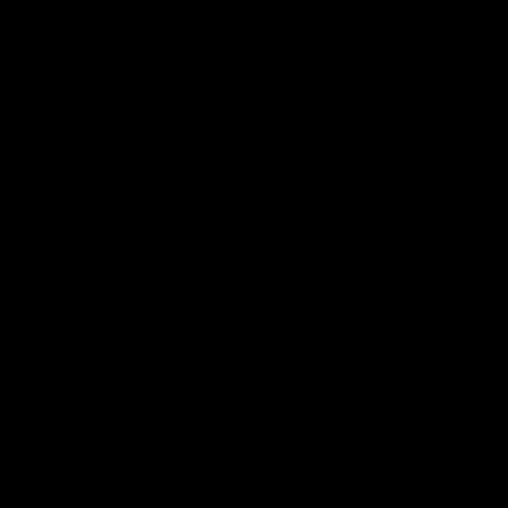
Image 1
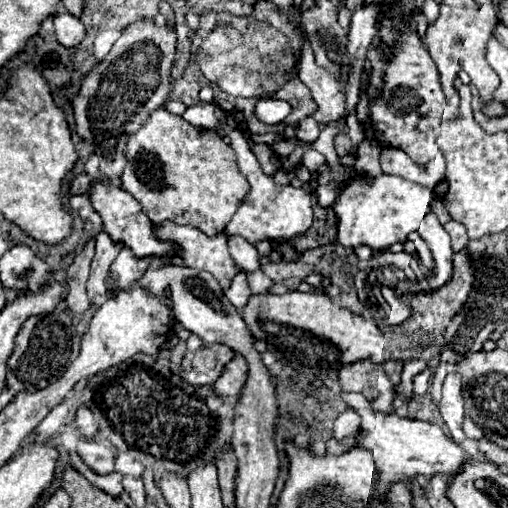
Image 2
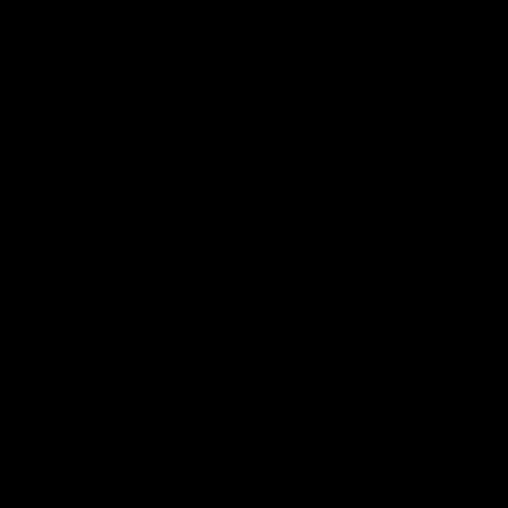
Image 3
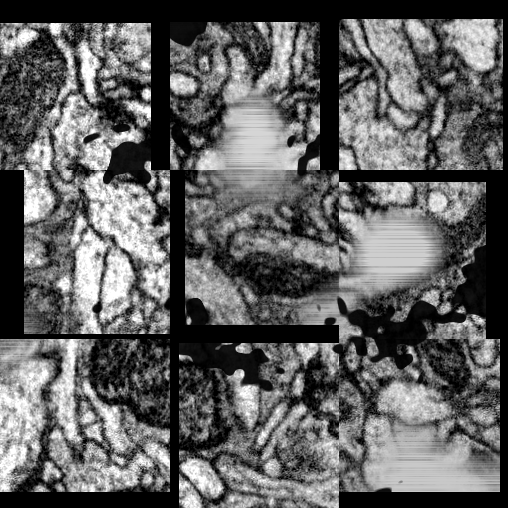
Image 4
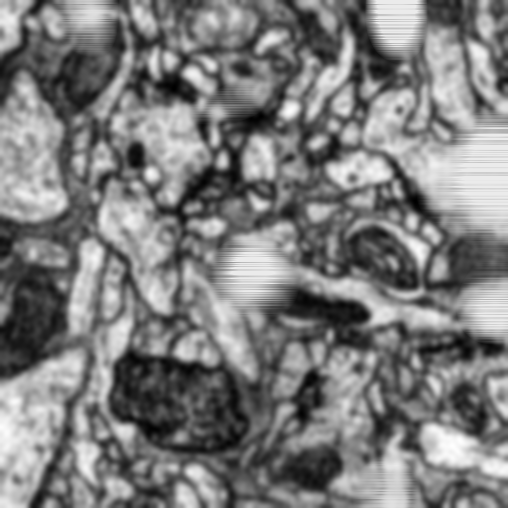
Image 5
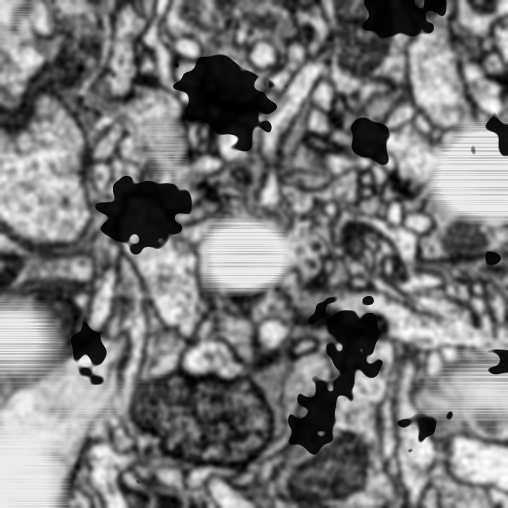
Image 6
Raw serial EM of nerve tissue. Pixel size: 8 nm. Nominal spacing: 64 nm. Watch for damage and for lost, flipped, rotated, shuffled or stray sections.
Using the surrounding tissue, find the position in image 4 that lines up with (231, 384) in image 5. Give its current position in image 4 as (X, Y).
(224, 380)

